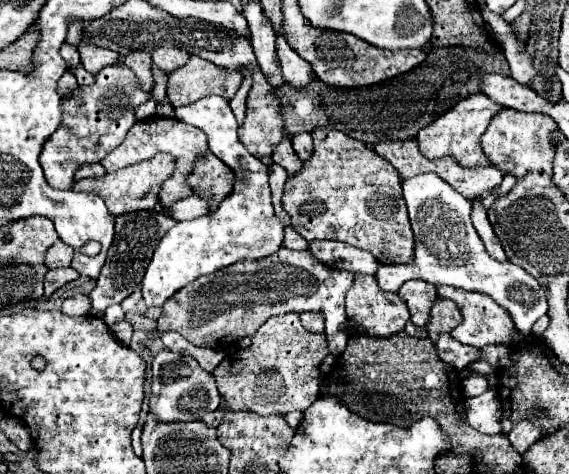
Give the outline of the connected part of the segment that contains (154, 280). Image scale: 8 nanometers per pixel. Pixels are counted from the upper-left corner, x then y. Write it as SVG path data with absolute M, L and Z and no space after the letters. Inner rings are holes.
M204 97L192 105L175 108L175 118L202 129L208 137L210 151L234 171L234 191L220 203L218 211L204 217L176 223L158 243L154 257L142 281L142 295L148 307L160 307L178 289L200 275L214 273L236 261L262 259L276 253L284 241L284 225L274 215L268 185L268 167L252 157L238 141L236 117L222 97Z

